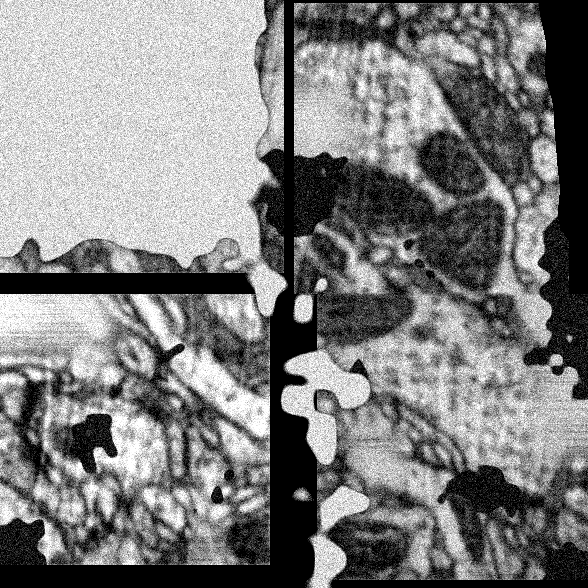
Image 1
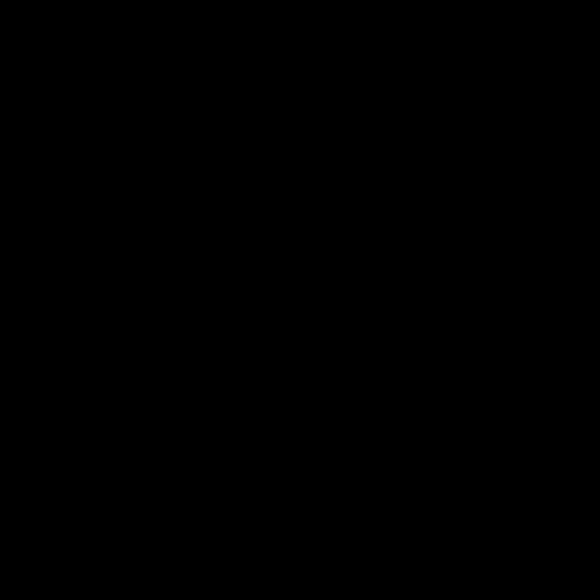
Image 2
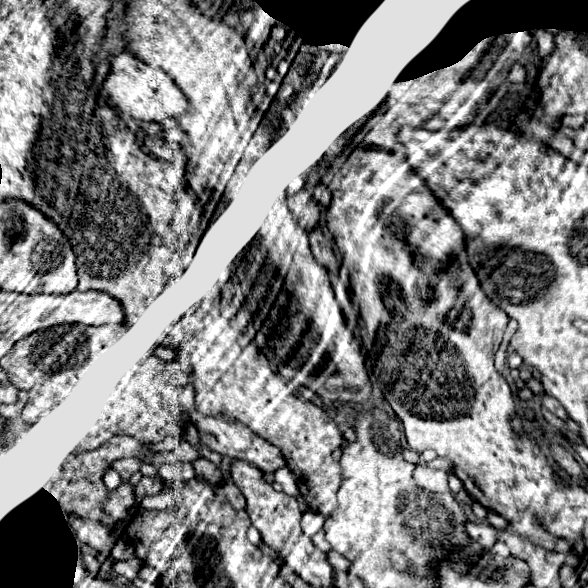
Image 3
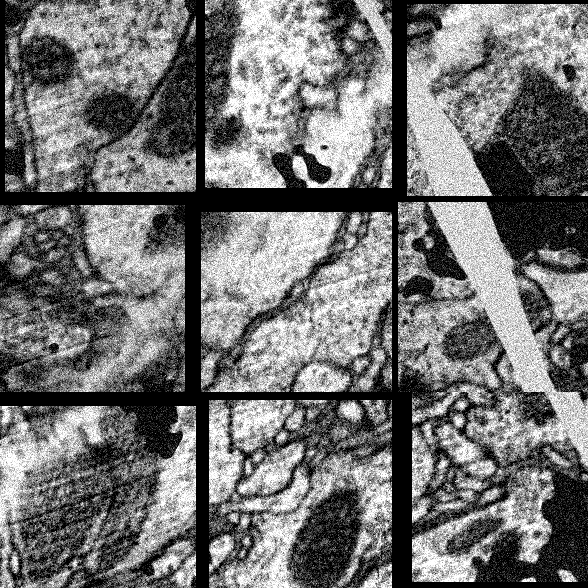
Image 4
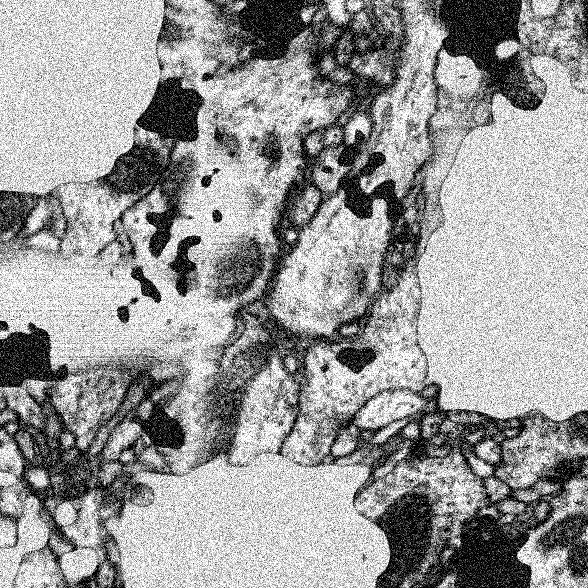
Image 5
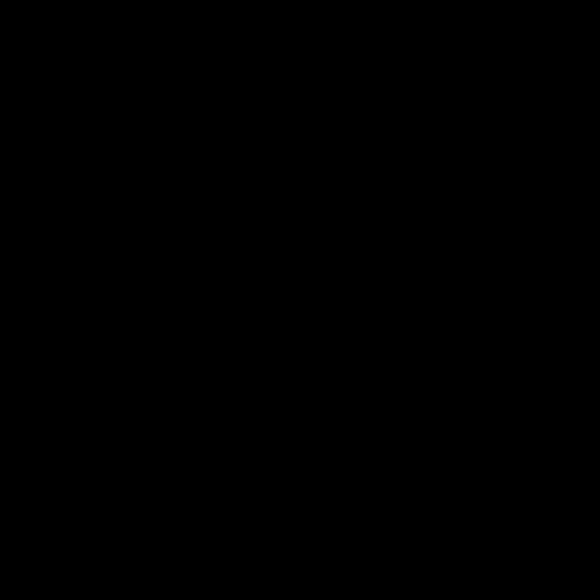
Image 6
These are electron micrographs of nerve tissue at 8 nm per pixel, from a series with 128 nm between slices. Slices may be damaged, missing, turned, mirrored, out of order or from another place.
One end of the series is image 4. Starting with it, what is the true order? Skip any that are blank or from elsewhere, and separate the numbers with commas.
4, 5, 3, 1

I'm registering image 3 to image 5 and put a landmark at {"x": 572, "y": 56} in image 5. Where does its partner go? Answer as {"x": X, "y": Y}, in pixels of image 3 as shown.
{"x": 0, "y": 51}

